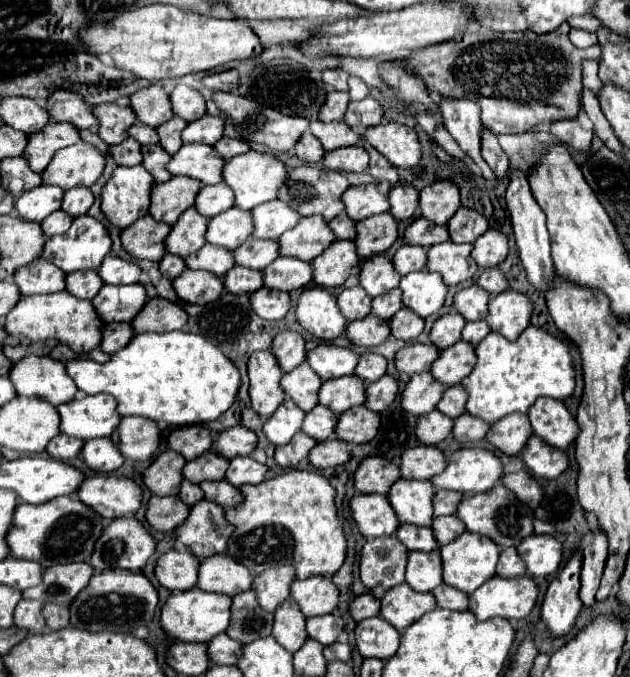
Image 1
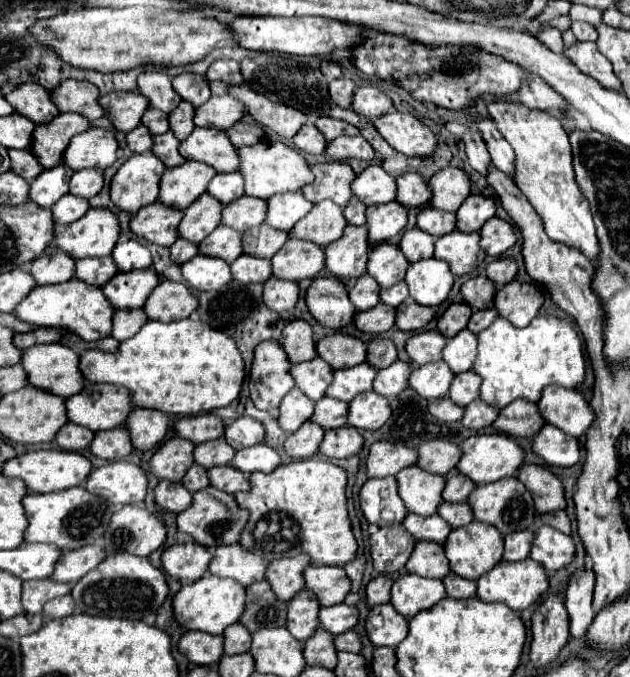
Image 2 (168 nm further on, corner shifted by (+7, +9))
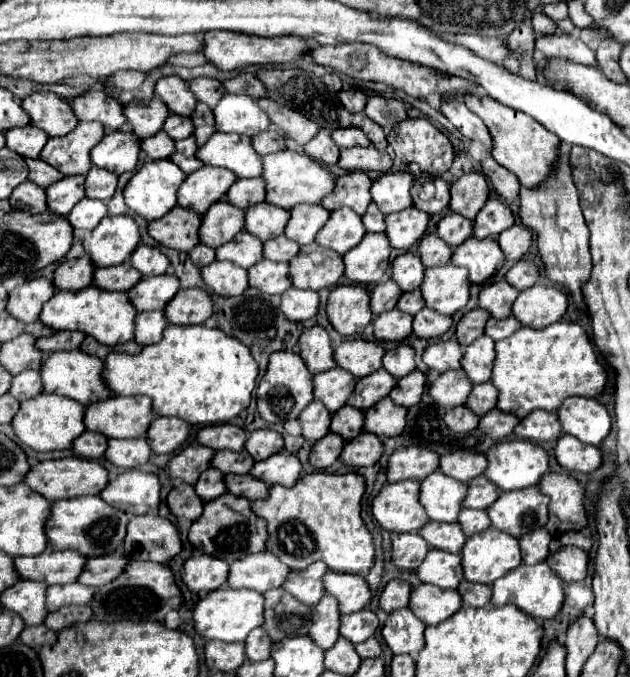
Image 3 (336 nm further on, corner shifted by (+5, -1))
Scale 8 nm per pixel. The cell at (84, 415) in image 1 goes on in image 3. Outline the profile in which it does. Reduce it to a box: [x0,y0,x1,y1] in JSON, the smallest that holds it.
[85,396,155,438]

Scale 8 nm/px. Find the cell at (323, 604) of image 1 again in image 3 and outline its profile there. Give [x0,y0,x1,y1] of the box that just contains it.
[323,572,373,614]

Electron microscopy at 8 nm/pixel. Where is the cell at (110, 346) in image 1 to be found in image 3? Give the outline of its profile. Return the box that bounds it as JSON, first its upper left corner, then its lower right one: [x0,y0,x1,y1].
[135,310,167,346]

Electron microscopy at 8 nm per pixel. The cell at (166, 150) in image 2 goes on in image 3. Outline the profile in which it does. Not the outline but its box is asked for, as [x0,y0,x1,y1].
[171,136,203,174]

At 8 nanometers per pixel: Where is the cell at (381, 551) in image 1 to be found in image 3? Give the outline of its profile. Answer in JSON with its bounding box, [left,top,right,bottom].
[393,532,429,570]

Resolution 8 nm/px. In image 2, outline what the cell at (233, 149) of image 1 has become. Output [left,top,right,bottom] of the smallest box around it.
[225,122,265,148]

